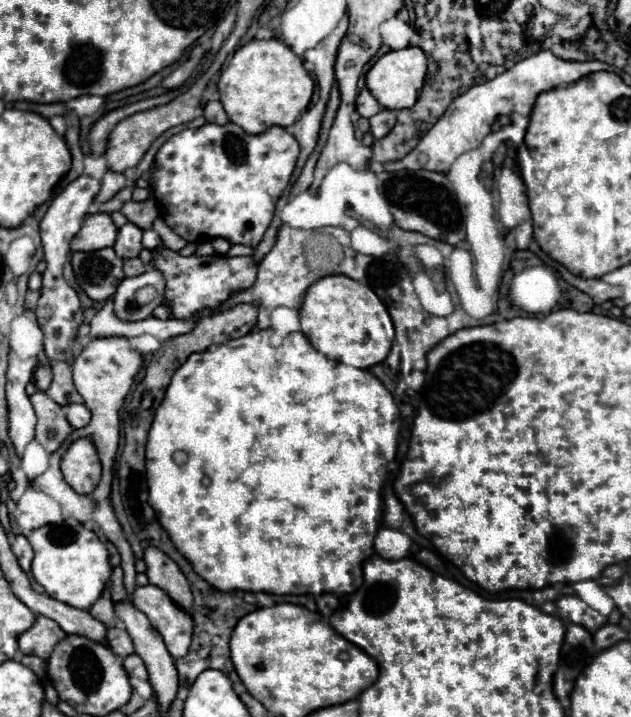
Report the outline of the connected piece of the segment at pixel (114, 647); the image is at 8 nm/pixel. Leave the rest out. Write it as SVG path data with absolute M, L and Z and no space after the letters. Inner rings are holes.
M110 628L108 630L108 646L120 658L126 658L126 656L130 656L134 652L130 636L120 628Z

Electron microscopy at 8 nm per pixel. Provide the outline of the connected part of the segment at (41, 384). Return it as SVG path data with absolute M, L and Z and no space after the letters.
M40 366L36 372L34 372L34 384L38 390L48 390L52 382L52 370L50 366Z

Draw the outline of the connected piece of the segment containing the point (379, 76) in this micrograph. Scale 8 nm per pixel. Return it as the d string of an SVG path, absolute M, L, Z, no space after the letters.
M402 48L402 50L390 50L388 54L380 56L376 64L366 74L366 86L372 92L372 96L390 110L402 110L412 108L426 76L426 54L420 48Z

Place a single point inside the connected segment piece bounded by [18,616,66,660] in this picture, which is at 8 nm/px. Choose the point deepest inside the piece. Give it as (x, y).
(42, 637)

